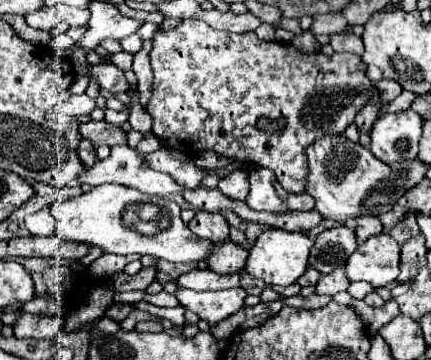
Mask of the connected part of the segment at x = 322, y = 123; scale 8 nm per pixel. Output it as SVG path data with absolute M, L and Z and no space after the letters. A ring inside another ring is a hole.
M185 19L179 27L169 31L157 31L153 37L153 49L149 53L153 85L147 113L153 119L153 133L157 139L183 155L197 157L203 151L215 151L221 157L247 161L271 169L289 193L305 191L307 157L305 147L321 135L345 133L345 127L353 123L357 111L371 97L371 81L365 75L365 63L353 53L325 55L301 55L289 43L267 43L255 33L227 33L209 27L201 19ZM265 115L275 121L281 115L287 119L287 127L281 133L261 133L257 119Z

